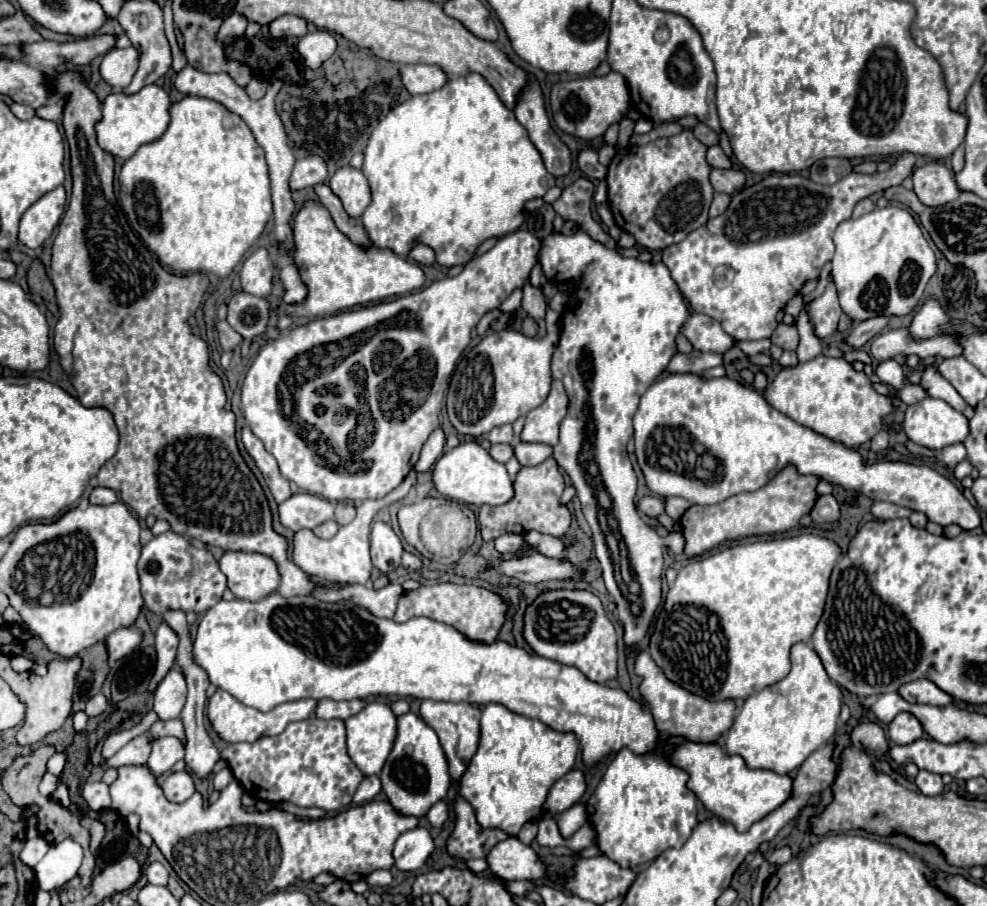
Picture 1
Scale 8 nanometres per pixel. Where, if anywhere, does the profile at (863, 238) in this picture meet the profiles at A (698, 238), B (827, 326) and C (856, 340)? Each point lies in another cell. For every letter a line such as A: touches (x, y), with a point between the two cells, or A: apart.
A: touches (832, 237)
B: touches (838, 301)
C: touches (874, 316)

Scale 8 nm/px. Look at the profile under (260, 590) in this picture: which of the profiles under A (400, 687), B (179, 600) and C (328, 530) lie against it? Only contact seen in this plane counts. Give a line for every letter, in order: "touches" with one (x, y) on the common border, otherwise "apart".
A: touches (257, 600)
B: touches (222, 572)
C: apart

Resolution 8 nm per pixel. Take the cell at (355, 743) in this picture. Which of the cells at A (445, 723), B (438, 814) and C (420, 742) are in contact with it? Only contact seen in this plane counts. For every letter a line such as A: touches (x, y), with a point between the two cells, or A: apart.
A: apart
B: apart
C: touches (392, 745)

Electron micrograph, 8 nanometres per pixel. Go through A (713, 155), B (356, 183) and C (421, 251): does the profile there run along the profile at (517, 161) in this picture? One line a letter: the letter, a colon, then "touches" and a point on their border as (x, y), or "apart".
A: apart
B: touches (370, 191)
C: touches (424, 244)

